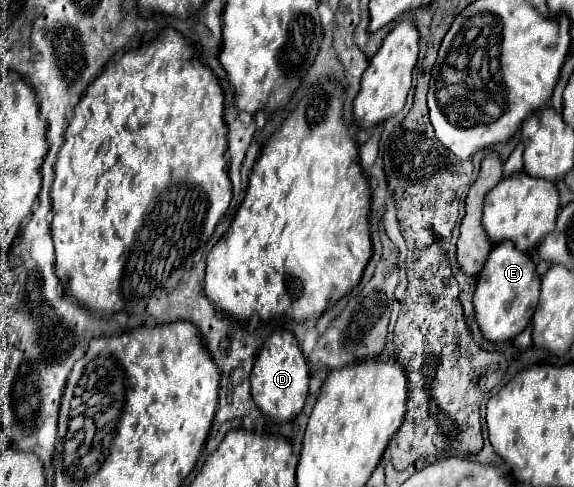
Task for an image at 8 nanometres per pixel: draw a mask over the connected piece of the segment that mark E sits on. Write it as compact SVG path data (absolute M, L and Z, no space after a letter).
M501 241L493 247L485 267L477 275L477 289L473 295L475 319L481 335L487 341L503 343L519 335L531 321L539 301L539 273L527 253L517 251L511 241Z

